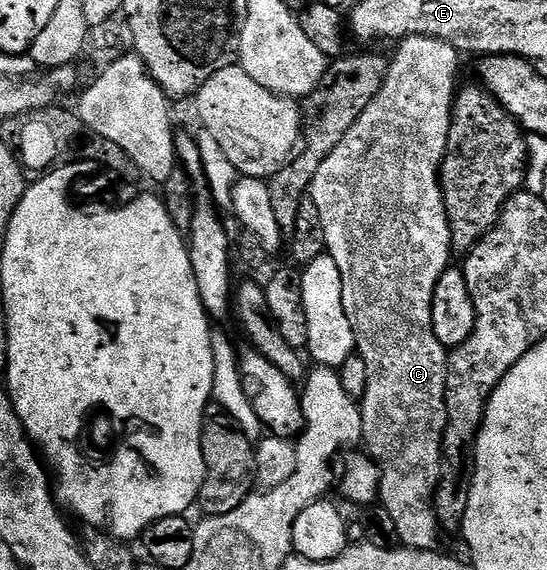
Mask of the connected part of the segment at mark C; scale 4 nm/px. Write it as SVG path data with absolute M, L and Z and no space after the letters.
M409 36L398 43L395 50L395 62L390 63L387 79L381 88L381 92L361 112L359 121L349 128L347 135L329 152L326 162L323 163L322 173L336 174L337 177L347 179L342 182L339 178L326 178L322 173L313 176L309 197L313 204L317 204L317 212L321 212L321 228L325 228L326 253L331 255L331 259L337 264L337 272L341 272L341 304L345 308L345 316L353 328L355 337L355 349L365 360L365 368L369 375L369 384L365 388L361 399L361 409L363 411L363 441L362 445L367 446L366 453L369 455L376 468L379 469L379 497L378 501L389 512L389 517L393 519L393 524L397 528L397 536L400 543L409 550L434 550L440 544L439 534L441 527L437 520L435 511L435 493L439 491L439 481L443 471L443 433L447 427L447 401L445 392L447 391L447 359L449 357L448 347L433 336L433 288L437 288L437 280L449 269L447 262L453 257L451 248L451 229L447 223L447 209L443 203L443 189L439 187L439 169L443 166L443 157L447 151L447 141L449 140L449 128L451 127L451 111L455 108L455 96L457 85L455 77L459 74L459 61L461 55L458 50L453 48L445 40L437 40L429 36Z

